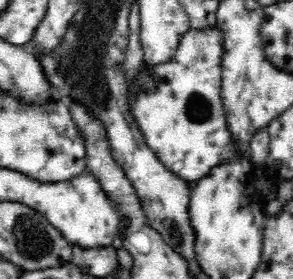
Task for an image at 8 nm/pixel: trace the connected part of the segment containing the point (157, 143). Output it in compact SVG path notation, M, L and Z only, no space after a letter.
M216 26L203 30L190 28L181 37L179 46L168 63L145 63L140 70L141 75L153 77L153 88L143 88L135 97L131 106L135 123L147 147L171 172L188 182L198 181L207 176L217 164L223 164L225 160L231 160L235 156L235 144L227 128L221 96L222 58L223 33Z

